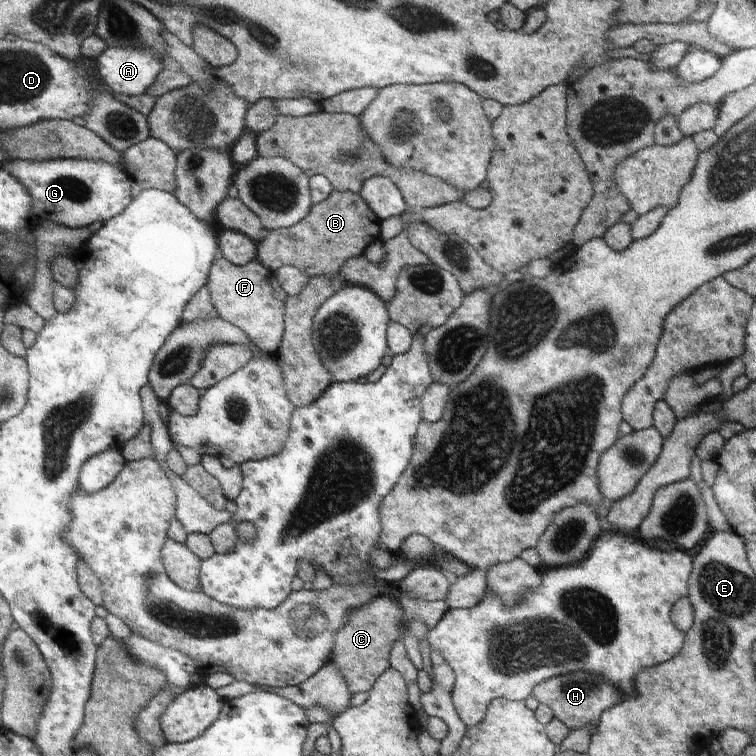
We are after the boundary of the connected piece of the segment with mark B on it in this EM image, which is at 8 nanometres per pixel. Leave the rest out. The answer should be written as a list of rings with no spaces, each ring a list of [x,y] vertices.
[[[333,190],[321,203],[313,204],[310,212],[295,225],[288,228],[266,231],[265,236],[257,245],[257,258],[268,270],[275,273],[283,266],[296,267],[306,276],[330,277],[339,272],[340,265],[348,259],[362,256],[363,252],[376,241],[381,232],[381,220],[374,211],[364,202],[359,194],[348,191]]]

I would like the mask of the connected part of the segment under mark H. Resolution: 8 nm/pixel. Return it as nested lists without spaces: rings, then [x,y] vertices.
[[[574,671],[565,675],[549,678],[533,688],[534,698],[539,704],[548,705],[553,710],[554,718],[564,723],[571,731],[589,727],[594,732],[601,719],[601,714],[620,704],[624,694],[602,675],[593,675],[588,671]]]

